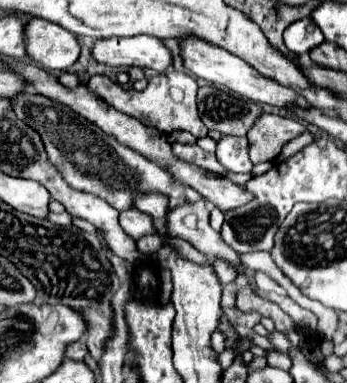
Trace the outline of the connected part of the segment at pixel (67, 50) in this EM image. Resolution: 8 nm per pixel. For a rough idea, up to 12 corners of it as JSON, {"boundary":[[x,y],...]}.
{"boundary":[[43,18],[25,28],[27,58],[69,70],[81,46],[73,32]]}

